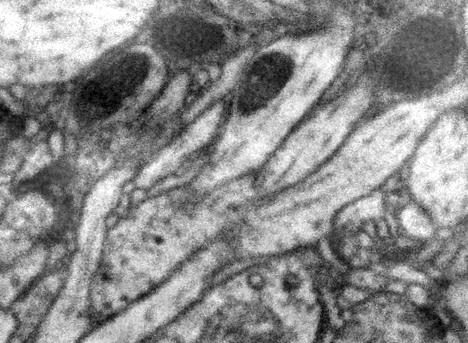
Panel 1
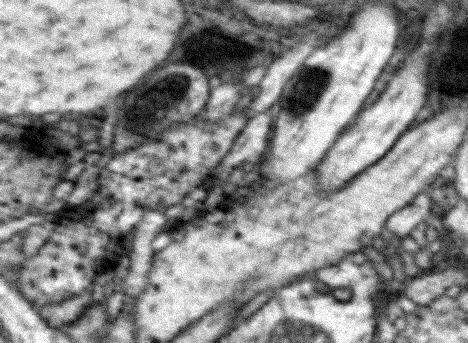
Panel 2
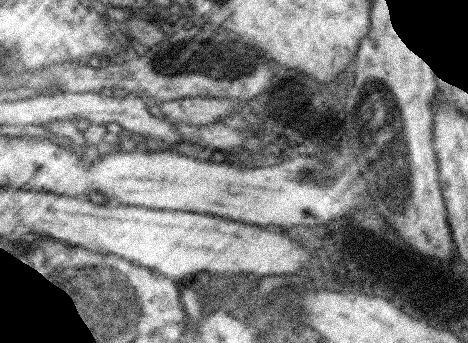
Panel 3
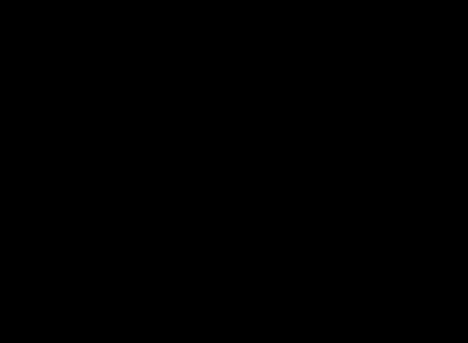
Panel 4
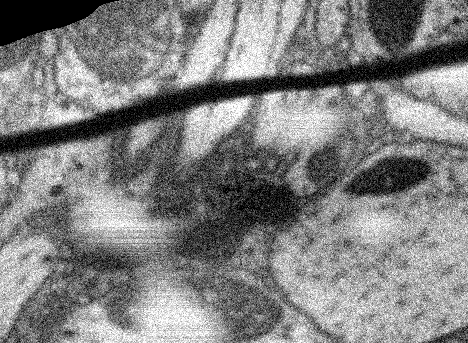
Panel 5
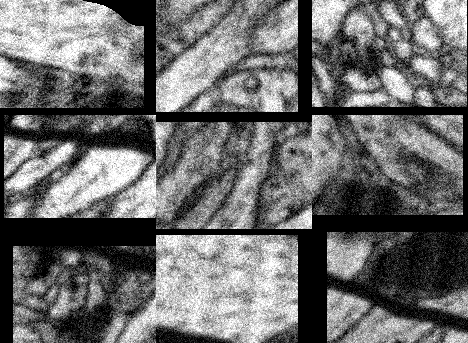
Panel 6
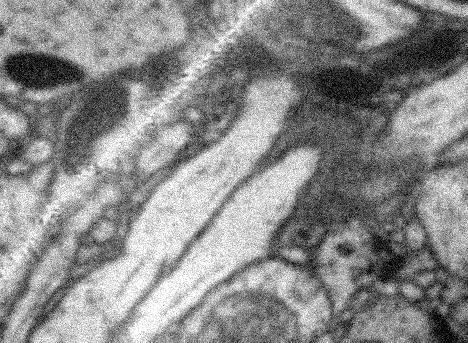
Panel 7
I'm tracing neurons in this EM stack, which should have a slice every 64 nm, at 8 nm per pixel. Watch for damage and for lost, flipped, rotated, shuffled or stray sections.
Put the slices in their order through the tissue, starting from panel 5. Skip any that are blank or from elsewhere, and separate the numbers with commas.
5, 7, 3, 6, 1, 2

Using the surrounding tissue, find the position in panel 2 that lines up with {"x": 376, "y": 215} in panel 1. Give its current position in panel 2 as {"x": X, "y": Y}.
{"x": 423, "y": 223}

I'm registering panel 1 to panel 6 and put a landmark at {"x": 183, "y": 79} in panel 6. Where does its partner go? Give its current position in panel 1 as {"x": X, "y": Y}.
{"x": 188, "y": 285}

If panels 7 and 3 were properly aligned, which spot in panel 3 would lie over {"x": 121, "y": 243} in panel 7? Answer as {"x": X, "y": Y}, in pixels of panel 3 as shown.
{"x": 96, "y": 151}

